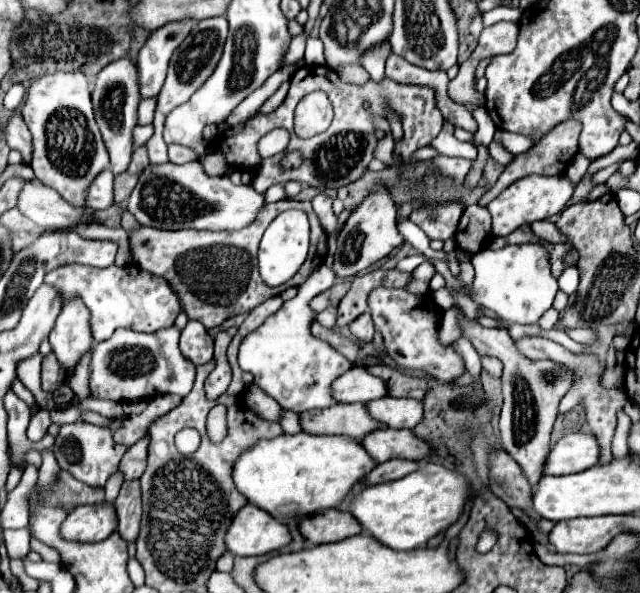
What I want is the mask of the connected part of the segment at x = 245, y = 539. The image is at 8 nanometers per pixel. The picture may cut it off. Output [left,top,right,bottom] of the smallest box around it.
[225,505,291,555]

